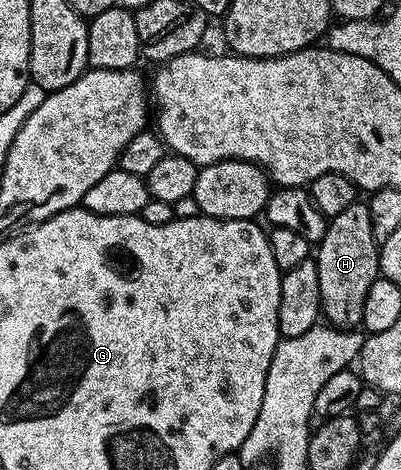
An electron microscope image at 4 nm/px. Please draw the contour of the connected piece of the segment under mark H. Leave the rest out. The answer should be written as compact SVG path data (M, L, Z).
M363 201L350 204L350 208L329 221L322 240L315 247L314 257L318 268L320 308L327 325L342 330L359 327L362 304L366 304L366 292L370 292L370 284L381 277L380 248L374 240L370 212Z

